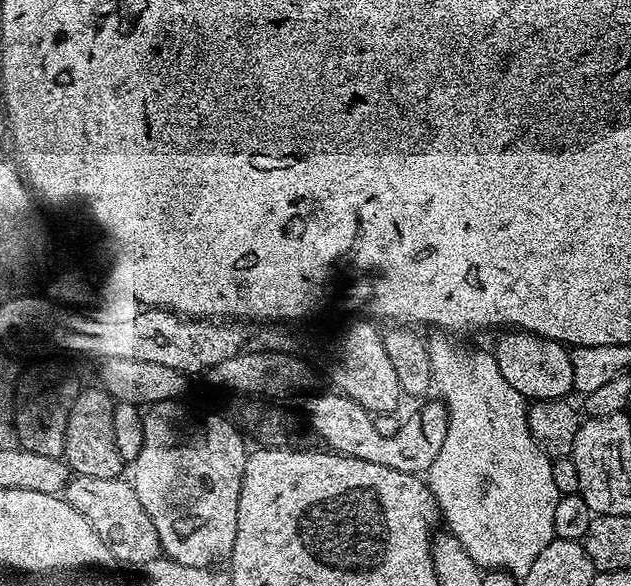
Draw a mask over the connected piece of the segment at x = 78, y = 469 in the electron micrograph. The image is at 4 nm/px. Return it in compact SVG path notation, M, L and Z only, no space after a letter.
M101 386L84 387L69 410L69 418L65 422L65 450L62 459L66 460L68 468L77 476L89 478L120 478L124 475L125 461L117 454L117 441L113 439L113 410L116 401Z

